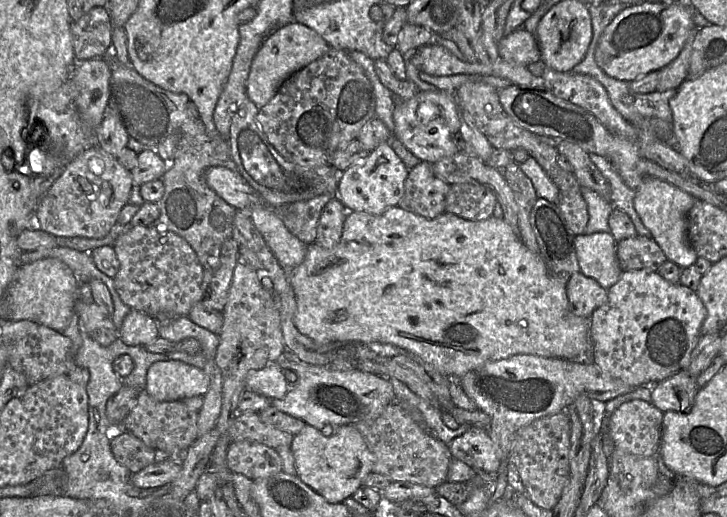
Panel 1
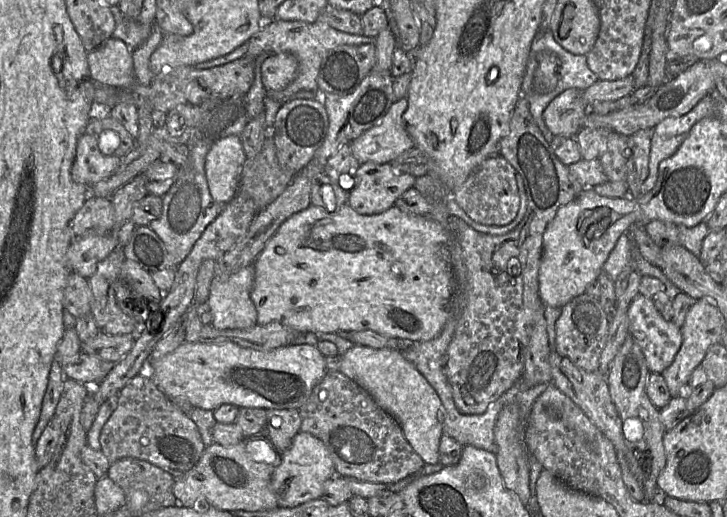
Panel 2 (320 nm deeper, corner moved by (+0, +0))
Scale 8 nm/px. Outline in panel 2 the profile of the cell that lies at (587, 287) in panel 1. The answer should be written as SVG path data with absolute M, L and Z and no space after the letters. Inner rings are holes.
M587 293L581 294L562 307L556 321L556 351L575 366L589 372L598 372L601 352L605 346L610 317L603 310L600 300Z

